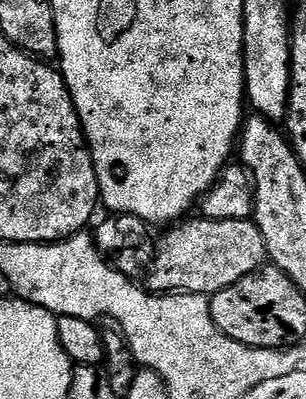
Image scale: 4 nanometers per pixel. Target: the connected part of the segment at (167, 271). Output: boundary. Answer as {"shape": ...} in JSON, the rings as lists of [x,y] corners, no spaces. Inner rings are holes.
{"shape":[[[137,216],[108,217],[95,231],[95,243],[101,255],[113,267],[118,268],[127,279],[140,284],[146,292],[154,294],[180,294],[190,292],[196,296],[212,296],[219,290],[227,290],[227,286],[235,286],[239,278],[247,278],[247,274],[257,272],[267,260],[267,246],[263,242],[263,234],[259,234],[259,226],[252,218],[248,220],[206,220],[204,218],[185,218],[172,226],[166,227],[158,236],[153,236],[154,229]]]}

